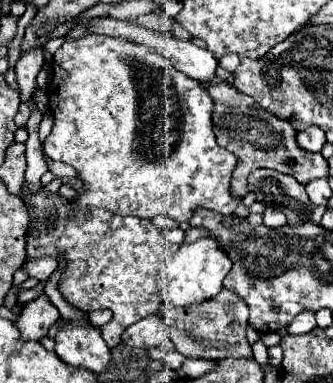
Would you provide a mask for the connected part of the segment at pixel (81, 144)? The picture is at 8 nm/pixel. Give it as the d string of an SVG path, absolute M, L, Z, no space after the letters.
M85 34L77 40L65 40L61 44L61 48L57 48L57 52L53 54L51 68L53 68L53 78L47 84L47 96L49 96L49 106L51 106L51 114L55 118L55 124L53 124L51 134L43 142L43 150L45 150L45 154L49 154L51 160L65 162L79 172L79 178L85 182L85 192L77 194L77 198L73 200L73 202L77 202L77 206L83 206L83 208L85 206L97 206L97 208L105 208L113 214L131 214L137 218L153 218L157 214L167 214L177 222L189 220L191 212L199 206L211 208L219 214L233 214L235 212L239 200L231 198L229 182L231 182L231 174L237 166L237 158L229 150L221 148L215 140L213 98L209 98L209 92L203 88L201 82L187 78L179 70L173 70L173 66L169 66L169 62L165 62L163 54L149 50L149 46L141 46L137 42L129 42L127 38L113 38L107 34Z

